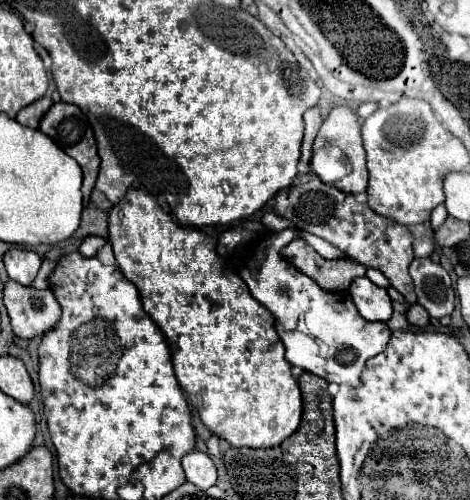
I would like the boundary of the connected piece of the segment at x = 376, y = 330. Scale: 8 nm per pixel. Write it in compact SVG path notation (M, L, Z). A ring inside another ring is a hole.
M294 229L272 233L238 265L238 273L248 283L254 299L264 303L276 317L276 331L284 343L284 357L288 363L314 373L328 383L358 387L362 383L360 373L364 363L386 349L390 329L386 323L366 323L346 293L318 289L312 279L290 267L280 251L292 239L296 239Z

